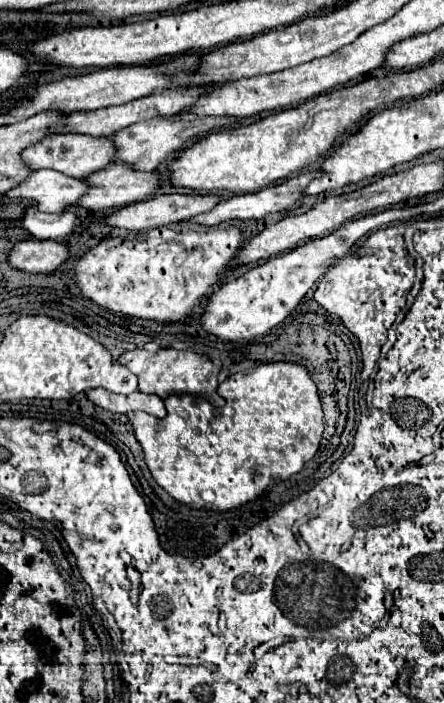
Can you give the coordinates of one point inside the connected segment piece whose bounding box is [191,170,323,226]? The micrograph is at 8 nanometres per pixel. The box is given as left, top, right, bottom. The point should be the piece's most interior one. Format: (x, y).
(279, 197)

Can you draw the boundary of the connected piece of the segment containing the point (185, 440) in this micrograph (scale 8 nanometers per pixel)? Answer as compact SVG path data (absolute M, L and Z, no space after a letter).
M269 362L247 372L237 372L221 382L217 392L225 398L225 406L221 408L211 406L201 396L169 396L165 418L145 412L135 412L131 418L135 438L145 452L145 464L155 482L175 500L196 509L231 510L255 500L271 484L297 474L315 456L323 438L319 394L307 368L301 364Z

